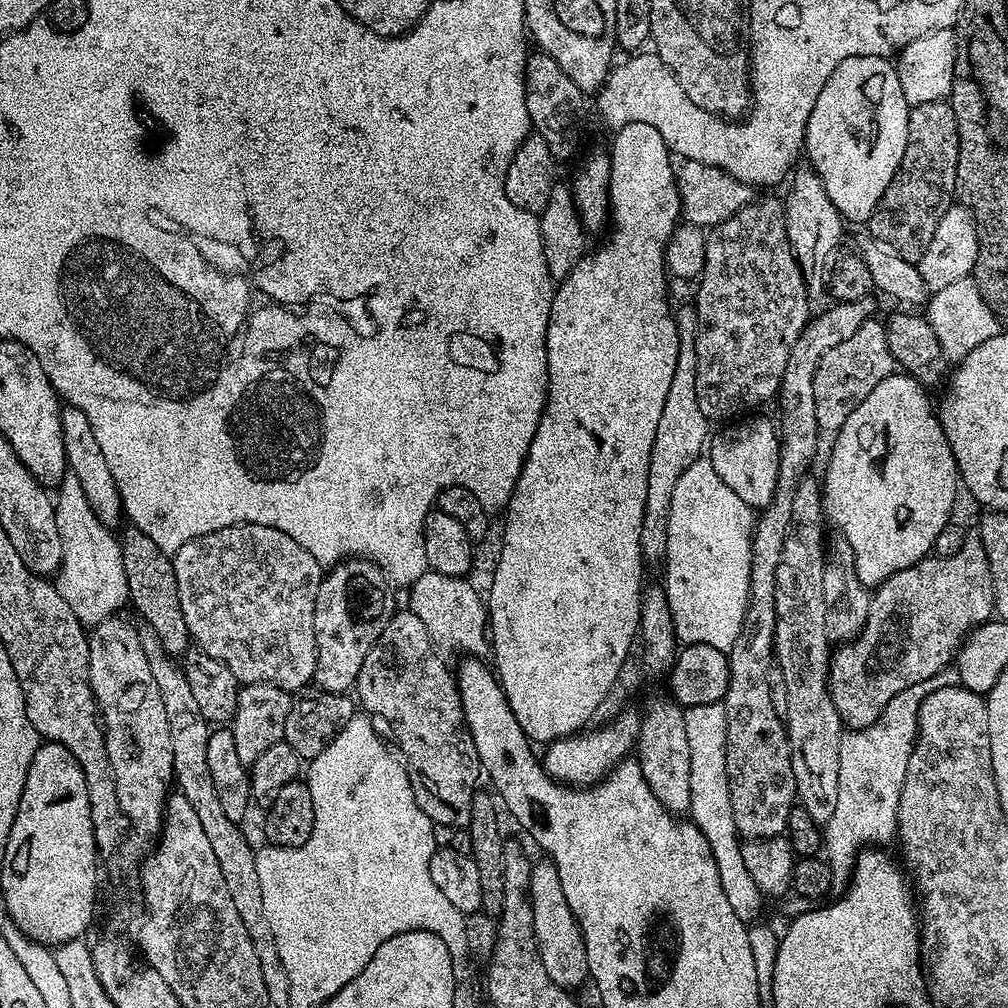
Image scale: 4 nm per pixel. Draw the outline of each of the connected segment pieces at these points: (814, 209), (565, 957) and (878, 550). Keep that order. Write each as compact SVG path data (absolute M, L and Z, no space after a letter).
M811 170L799 172L797 171L791 177L792 189L789 190L788 196L786 195L784 206L786 234L792 252L800 264L804 282L808 285L809 297L816 298L816 296L825 295L828 287L828 274L833 259L841 247L841 245L839 246L840 235L843 234L844 228L846 229L846 224L840 211L834 206L834 202L830 202L830 194L826 194L826 190L815 172Z
M540 858L533 863L530 874L530 894L532 909L534 910L534 938L538 946L538 954L542 958L542 966L548 977L558 986L569 990L576 990L583 980L589 979L588 963L586 962L586 946L580 933L580 924L574 918L570 910L570 902L566 902L566 894L562 894L562 878L558 878L558 870L552 861L547 858Z
M893 374L887 376L882 382L878 382L878 386L874 386L874 390L870 390L870 394L866 394L866 398L862 398L862 402L856 407L854 414L850 414L850 418L846 418L840 431L835 433L833 440L836 441L832 444L832 453L828 456L828 465L824 468L824 476L822 475L824 514L827 523L831 527L833 524L840 531L837 533L842 539L850 544L850 550L854 552L858 578L863 584L869 586L881 584L886 578L890 578L890 574L894 574L898 570L906 570L911 564L917 564L932 552L932 547L942 526L946 526L953 519L952 507L956 504L956 491L961 491L962 488L960 471L956 468L952 447L946 438L944 427L940 424L937 409L928 401L928 396L924 392L927 392L925 385L907 374Z

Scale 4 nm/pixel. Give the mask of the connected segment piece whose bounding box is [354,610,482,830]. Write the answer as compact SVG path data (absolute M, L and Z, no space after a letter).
M397 610L393 612L390 622L386 622L386 630L382 630L378 642L370 646L370 654L366 654L366 662L362 662L354 692L358 697L359 707L361 704L365 708L361 709L369 717L375 718L381 725L384 723L392 731L391 739L394 744L396 739L395 747L408 770L414 798L420 809L431 818L433 825L441 829L448 828L447 830L467 829L470 822L470 802L472 795L478 790L479 784L476 783L482 780L482 769L474 738L470 738L468 723L464 720L462 702L456 689L456 677L453 669L444 665L443 658L445 659L432 643L422 618L418 618L418 614L410 610Z

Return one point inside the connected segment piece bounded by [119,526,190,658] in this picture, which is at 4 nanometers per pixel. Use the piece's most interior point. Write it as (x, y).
(152, 585)

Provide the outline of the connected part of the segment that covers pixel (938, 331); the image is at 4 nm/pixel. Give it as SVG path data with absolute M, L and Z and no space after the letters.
M972 276L958 278L958 282L950 282L950 286L942 286L942 290L931 293L927 301L926 319L928 325L934 330L934 338L938 338L938 346L942 346L944 356L949 362L959 362L970 354L982 342L994 338L1002 331L998 317L986 306Z

